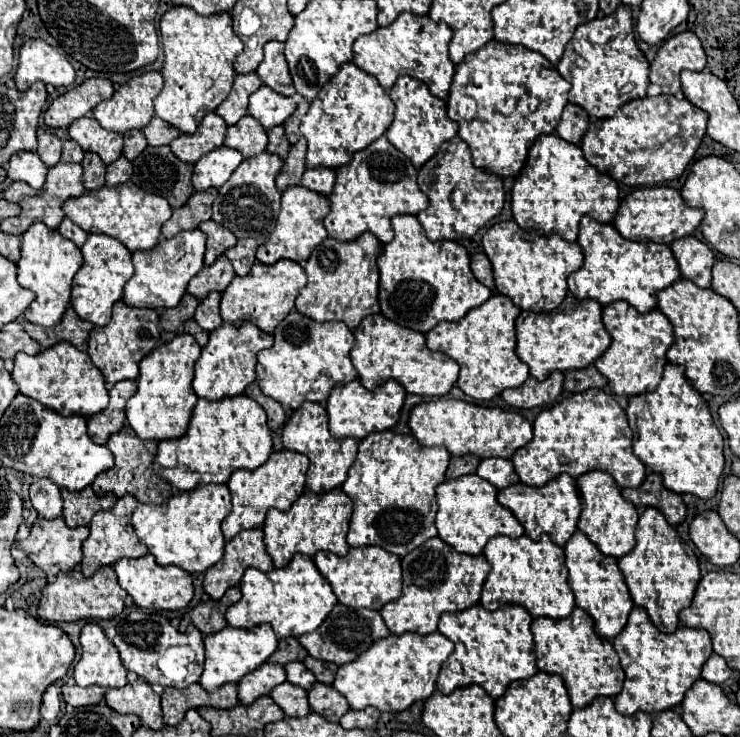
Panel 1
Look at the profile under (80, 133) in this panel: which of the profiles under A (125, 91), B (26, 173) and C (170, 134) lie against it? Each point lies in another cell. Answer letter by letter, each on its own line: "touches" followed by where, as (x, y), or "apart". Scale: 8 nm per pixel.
A: touches (103, 127)
B: apart
C: apart

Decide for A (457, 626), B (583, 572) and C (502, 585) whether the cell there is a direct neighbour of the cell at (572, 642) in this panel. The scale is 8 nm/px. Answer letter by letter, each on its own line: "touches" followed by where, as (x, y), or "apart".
A: touches (533, 645)
B: touches (593, 623)
C: touches (555, 618)

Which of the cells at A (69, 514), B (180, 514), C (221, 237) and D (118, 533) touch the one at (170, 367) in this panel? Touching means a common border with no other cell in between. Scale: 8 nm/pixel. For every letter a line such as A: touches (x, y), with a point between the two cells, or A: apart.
A: apart
B: apart
C: apart
D: apart

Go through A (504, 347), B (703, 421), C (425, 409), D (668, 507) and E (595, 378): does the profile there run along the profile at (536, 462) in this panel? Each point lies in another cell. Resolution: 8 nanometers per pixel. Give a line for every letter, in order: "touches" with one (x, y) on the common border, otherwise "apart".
A: apart
B: touches (633, 439)
C: touches (524, 444)
D: touches (635, 488)
E: touches (587, 389)

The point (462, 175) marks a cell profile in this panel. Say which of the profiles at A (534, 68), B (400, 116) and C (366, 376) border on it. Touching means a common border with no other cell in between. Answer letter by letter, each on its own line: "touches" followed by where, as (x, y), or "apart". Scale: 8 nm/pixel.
A: touches (472, 159)
B: touches (431, 157)
C: apart

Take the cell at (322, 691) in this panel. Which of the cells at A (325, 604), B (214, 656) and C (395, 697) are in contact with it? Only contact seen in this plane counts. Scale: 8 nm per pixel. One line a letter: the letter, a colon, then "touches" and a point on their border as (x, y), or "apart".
A: apart
B: apart
C: touches (342, 695)

